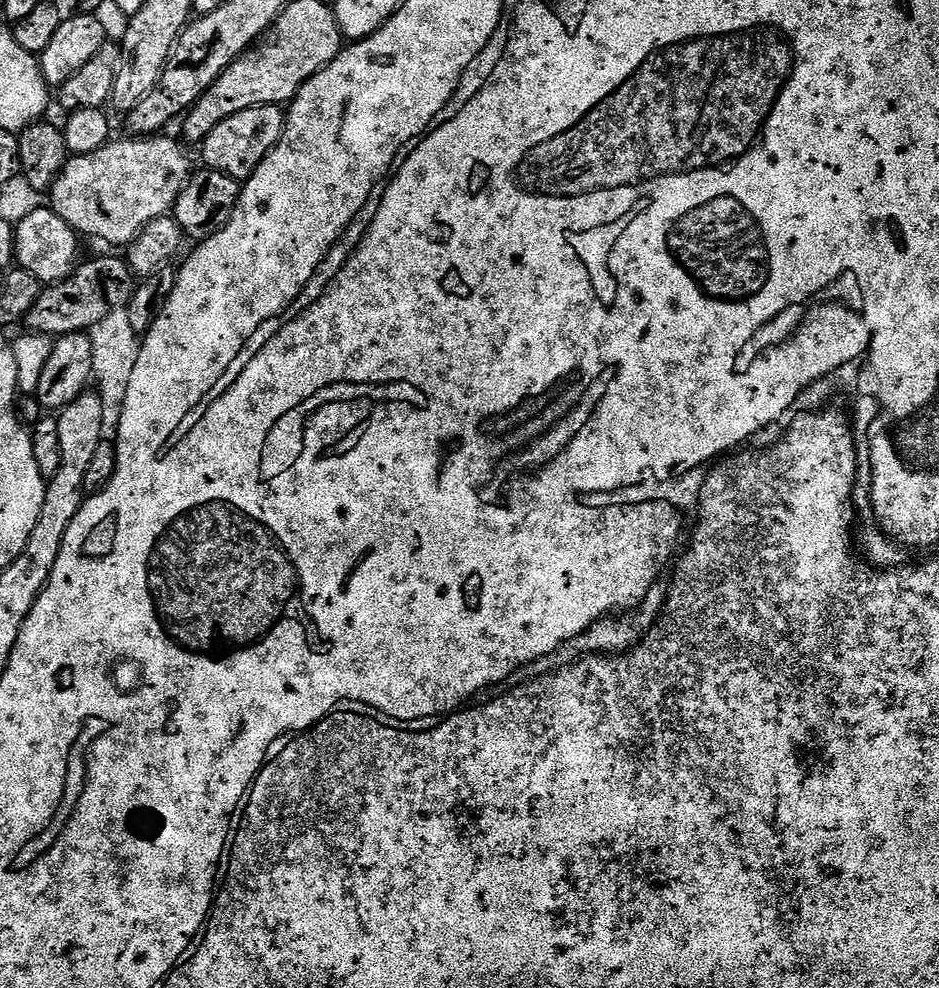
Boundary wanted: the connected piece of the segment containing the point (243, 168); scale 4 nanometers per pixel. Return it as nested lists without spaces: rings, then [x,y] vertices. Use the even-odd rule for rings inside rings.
[[[267,104],[261,108],[238,110],[238,114],[230,114],[226,122],[218,122],[218,126],[214,126],[214,130],[210,130],[210,134],[202,141],[203,167],[241,182],[249,180],[282,138],[285,119],[285,109],[279,104]]]

